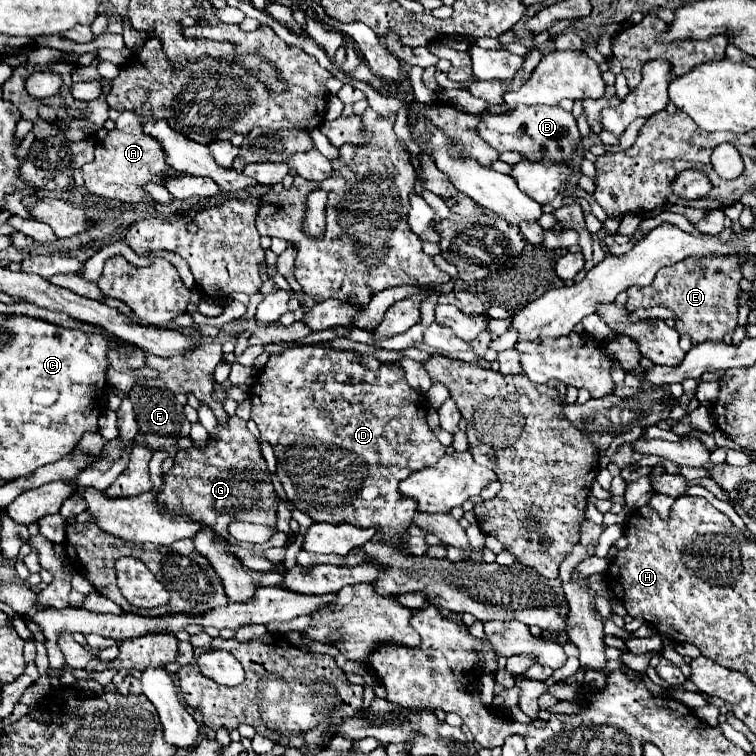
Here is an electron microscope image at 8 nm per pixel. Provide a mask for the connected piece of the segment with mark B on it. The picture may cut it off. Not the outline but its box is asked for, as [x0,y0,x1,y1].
[477,106,579,162]

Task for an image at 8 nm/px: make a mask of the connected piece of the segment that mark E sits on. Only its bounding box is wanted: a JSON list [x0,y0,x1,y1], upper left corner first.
[627,256,741,344]

